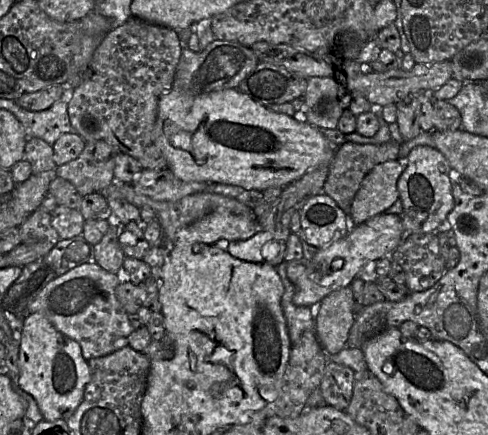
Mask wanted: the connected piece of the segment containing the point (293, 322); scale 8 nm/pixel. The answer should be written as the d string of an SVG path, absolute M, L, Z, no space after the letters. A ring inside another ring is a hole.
M285 261L275 268L284 287L281 308L286 320L287 332L291 344L296 344L306 329L313 329L314 310L310 307L296 306L293 303L294 285L286 276Z

